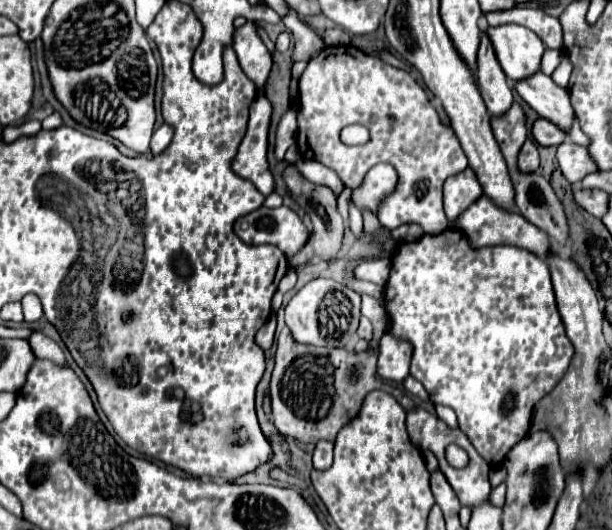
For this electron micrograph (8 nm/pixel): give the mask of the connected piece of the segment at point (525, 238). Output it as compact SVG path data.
M483 195L469 207L465 209L461 215L459 215L459 225L463 229L463 233L469 237L471 245L473 247L483 247L483 245L499 245L499 243L505 243L505 245L517 245L517 247L523 247L527 251L533 251L535 255L539 255L541 259L545 259L547 251L549 251L549 237L539 229L539 227L533 227L529 221L525 221L523 215L515 213L515 211L501 211L501 207L497 207L497 203L493 203L491 199L485 199Z

